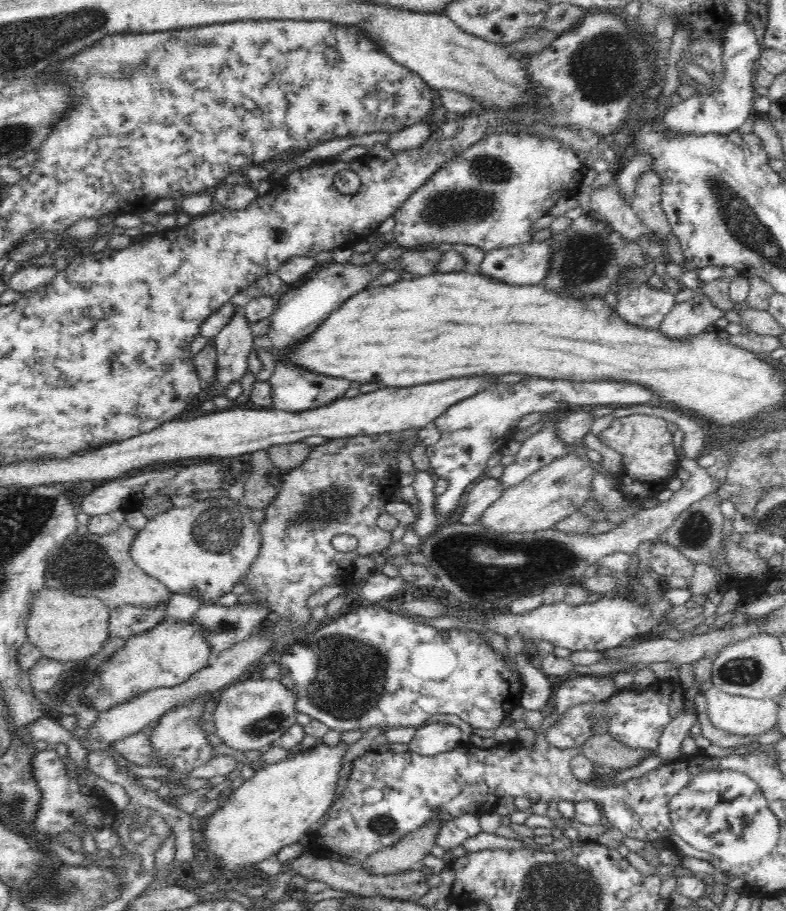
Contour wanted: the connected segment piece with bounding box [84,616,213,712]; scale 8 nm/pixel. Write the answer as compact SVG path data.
M168 616L154 628L127 639L114 656L98 666L92 682L84 688L84 698L89 700L87 706L100 712L154 688L182 684L209 664L213 657L210 652L212 645L206 639L204 625L198 625L192 620L178 621Z

